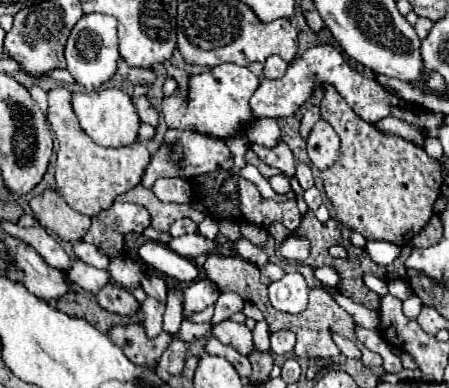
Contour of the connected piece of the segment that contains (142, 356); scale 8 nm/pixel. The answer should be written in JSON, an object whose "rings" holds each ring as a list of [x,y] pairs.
{"rings":[[[136,323],[126,327],[112,327],[108,335],[118,347],[122,347],[122,351],[132,363],[146,367],[156,367],[160,355],[172,341],[172,335],[166,331],[162,331],[156,339],[148,339],[144,327]]]}

